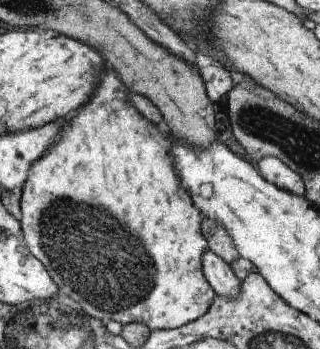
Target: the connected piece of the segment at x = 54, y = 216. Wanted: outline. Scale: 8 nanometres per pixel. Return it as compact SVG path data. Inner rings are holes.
M104 66L101 69L97 89L91 95L91 99L83 107L76 110L74 114L66 117L67 125L61 133L61 138L39 159L38 163L35 163L25 185L21 187L20 226L23 239L26 246L30 248L30 252L45 264L45 269L57 284L58 289L81 304L81 309L85 315L100 319L104 324L109 323L109 321L118 321L124 326L131 322L139 322L147 324L151 331L168 330L201 318L210 310L214 299L217 297L214 288L211 287L205 272L202 270L202 257L209 249L209 241L202 231L202 212L188 197L187 191L183 188L182 180L174 168L174 163L171 163L172 143L168 141L165 134L158 133L158 126L153 125L134 106L132 95L133 92L123 83L115 70L109 66Z

